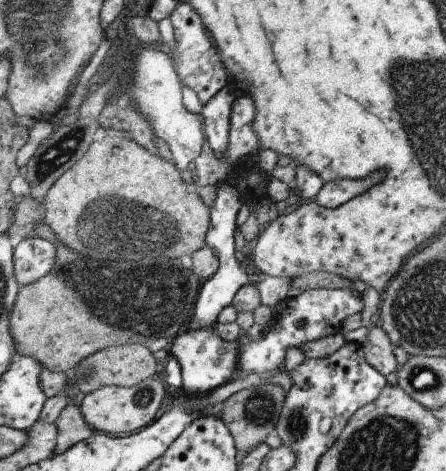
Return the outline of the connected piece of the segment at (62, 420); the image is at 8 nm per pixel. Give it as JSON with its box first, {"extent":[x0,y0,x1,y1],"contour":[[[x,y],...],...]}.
{"extent":[52,405,94,454],"contour":[[[64,405],[54,421],[57,429],[54,451],[52,454],[64,453],[71,445],[90,437],[94,433],[83,420],[76,406]]]}

